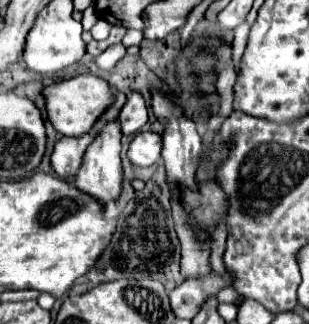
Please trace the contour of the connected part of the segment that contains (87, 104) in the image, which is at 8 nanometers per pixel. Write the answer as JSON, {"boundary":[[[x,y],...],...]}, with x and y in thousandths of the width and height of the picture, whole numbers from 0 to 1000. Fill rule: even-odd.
{"boundary":[[[252,231],[252,238],[142,269],[136,299],[149,312],[155,367],[168,392],[201,417],[239,423],[239,417],[278,410],[304,386],[304,373],[324,361],[324,349],[362,318],[362,275],[337,244],[311,231]]]}

